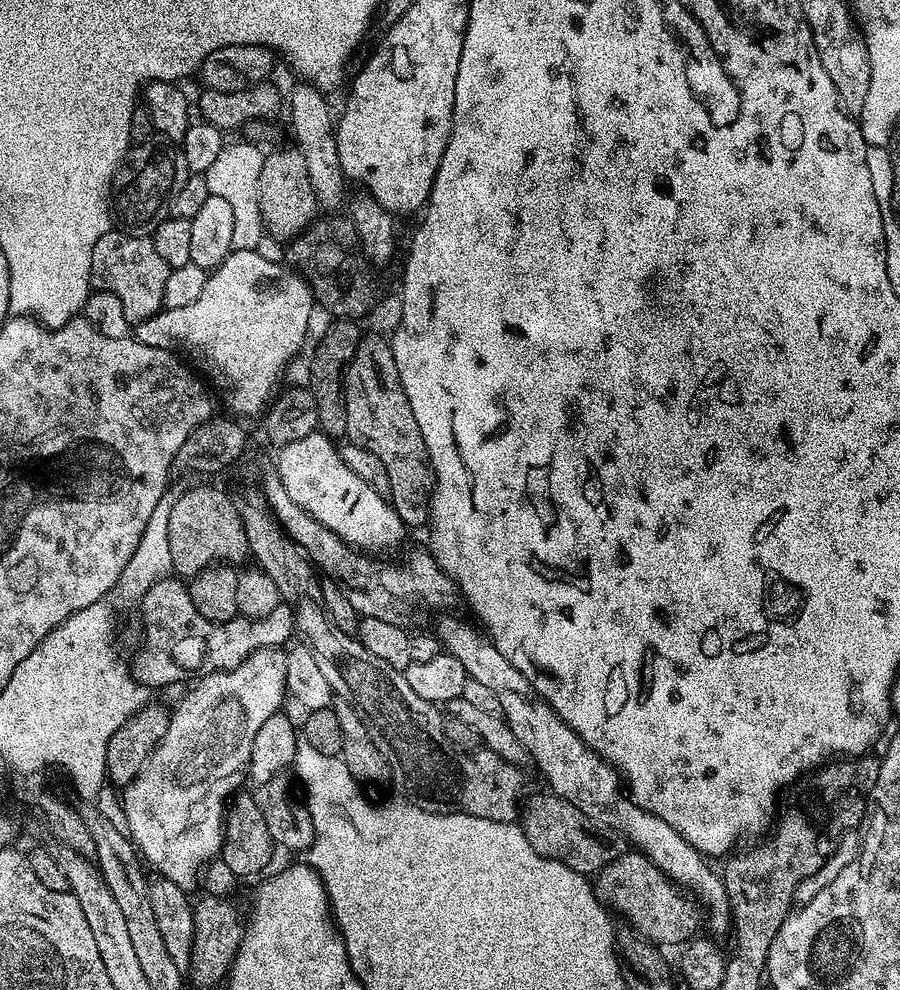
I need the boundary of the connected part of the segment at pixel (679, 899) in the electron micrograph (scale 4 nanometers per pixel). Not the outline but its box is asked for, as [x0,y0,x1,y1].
[594,850,702,946]

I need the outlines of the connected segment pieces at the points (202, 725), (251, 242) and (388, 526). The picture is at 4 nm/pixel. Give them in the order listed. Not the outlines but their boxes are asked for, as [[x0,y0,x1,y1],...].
[[123,648,288,890],[204,143,264,251],[274,430,406,554]]

